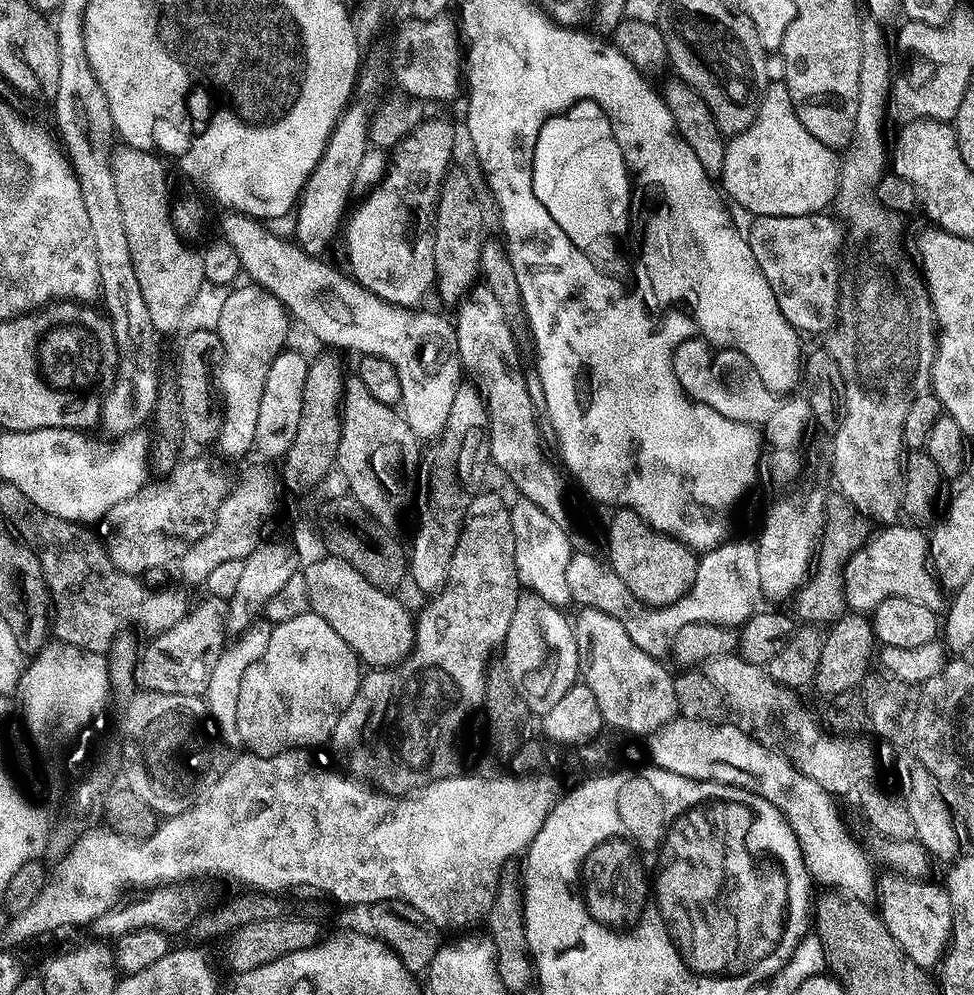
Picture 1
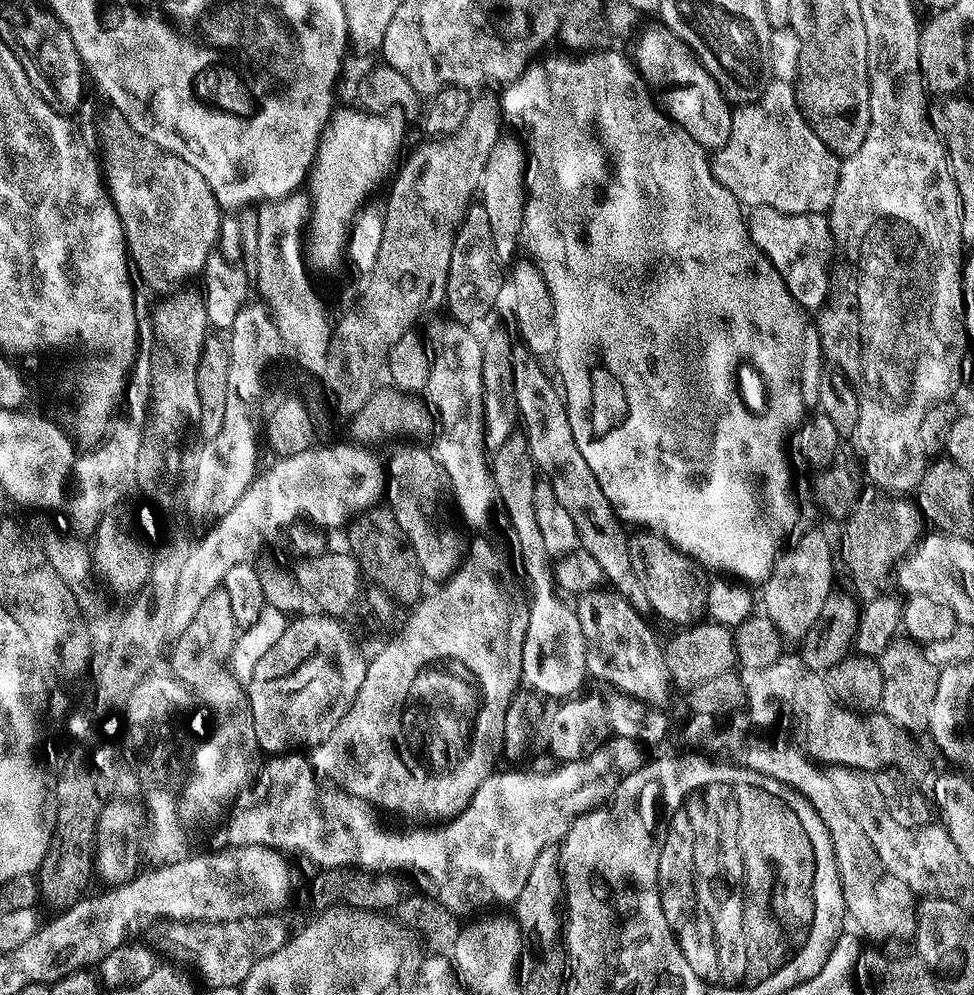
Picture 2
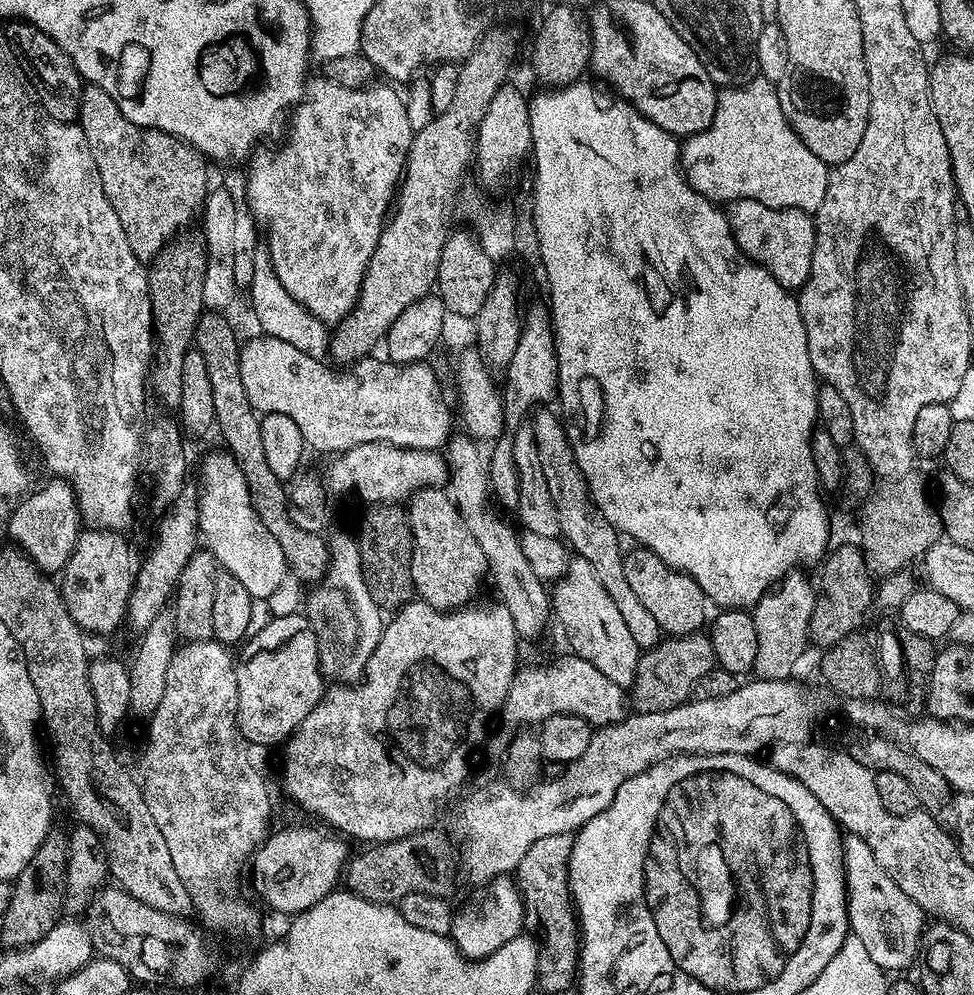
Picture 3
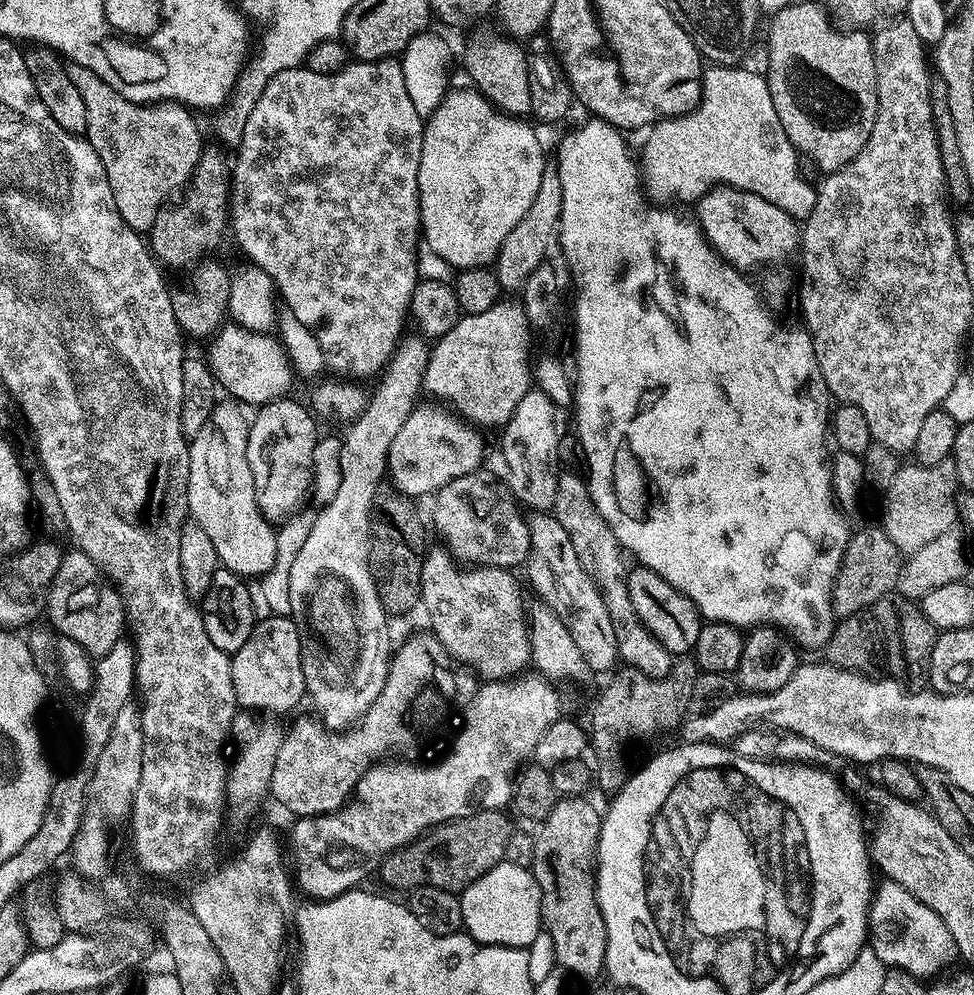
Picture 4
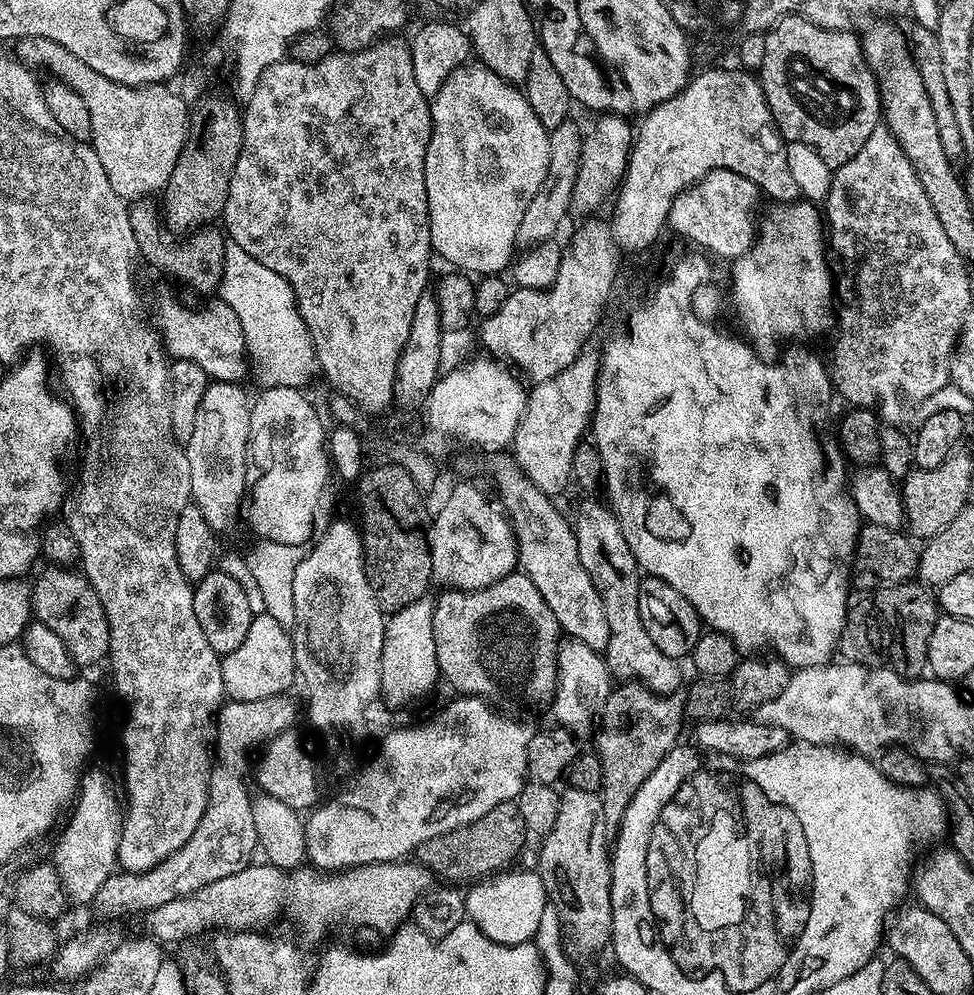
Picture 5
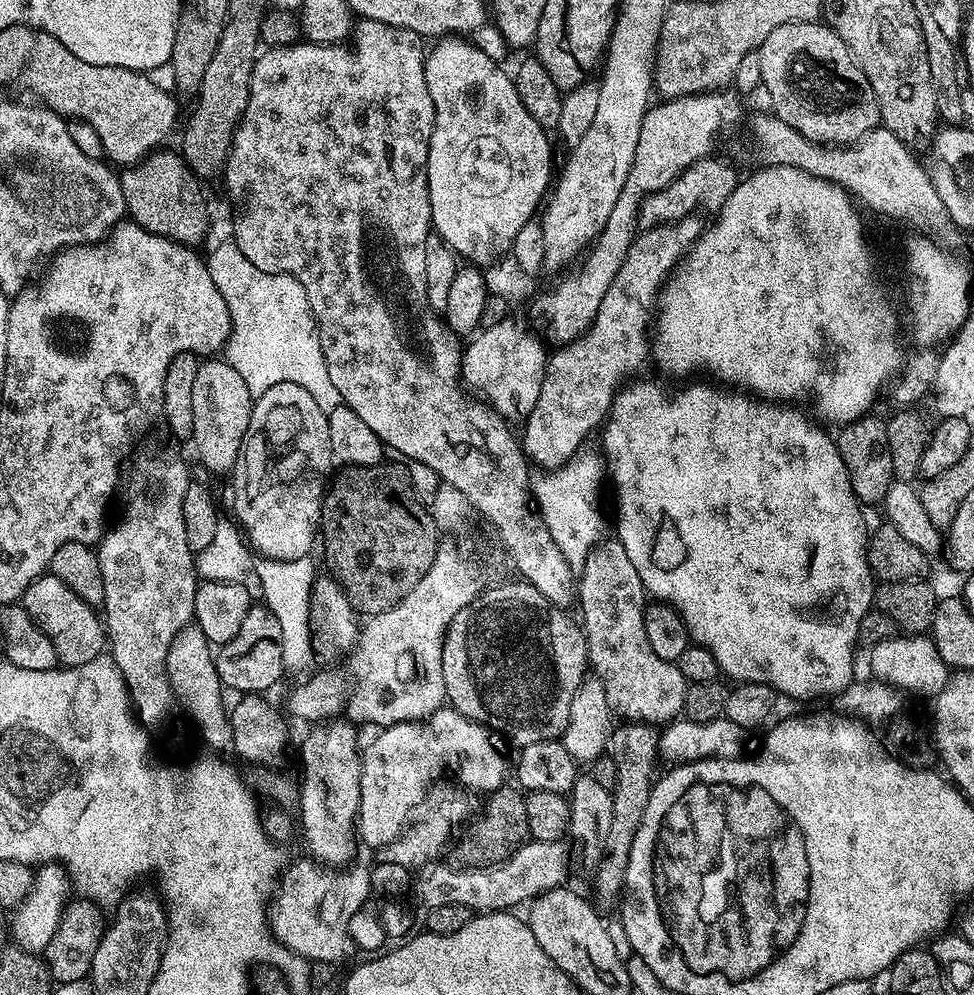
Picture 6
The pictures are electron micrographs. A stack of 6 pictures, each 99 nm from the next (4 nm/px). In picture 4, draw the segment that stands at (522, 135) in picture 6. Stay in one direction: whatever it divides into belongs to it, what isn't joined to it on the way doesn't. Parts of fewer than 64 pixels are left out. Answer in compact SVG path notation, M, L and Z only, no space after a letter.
M471 87L449 91L427 117L418 166L420 191L420 228L422 240L436 256L441 256L453 270L483 268L491 265L500 253L506 234L522 222L522 214L530 210L542 174L546 167L544 148L536 132L523 119L515 118L493 108L481 92Z

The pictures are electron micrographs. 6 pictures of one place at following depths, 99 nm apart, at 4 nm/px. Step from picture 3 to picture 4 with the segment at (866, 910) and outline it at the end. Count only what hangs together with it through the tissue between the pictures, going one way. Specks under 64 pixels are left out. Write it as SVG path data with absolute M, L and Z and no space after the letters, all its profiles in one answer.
M887 878L882 882L875 887L869 903L868 946L886 968L898 968L917 978L932 978L943 973L944 964L955 961L958 956L954 934L946 930L946 922L942 922L930 906L918 902L900 883Z

